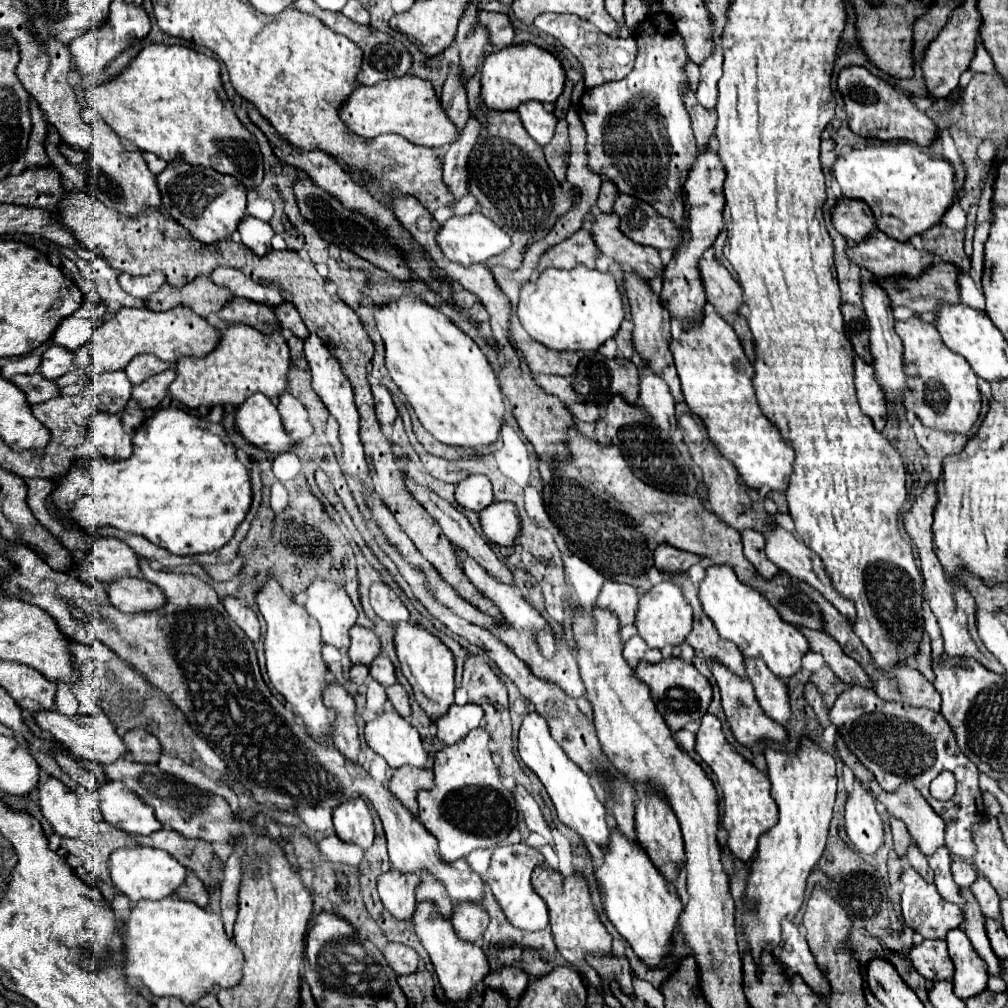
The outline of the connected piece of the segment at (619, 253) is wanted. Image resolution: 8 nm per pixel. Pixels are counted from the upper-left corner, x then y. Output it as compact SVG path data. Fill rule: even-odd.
M600 212L594 218L596 220L592 222L590 234L604 256L614 258L622 266L630 266L630 268L638 270L644 276L644 280L648 280L648 282L658 278L662 260L654 248L644 248L640 244L632 244L632 240L628 240L620 232L620 228L618 228L620 220L616 220L616 214Z

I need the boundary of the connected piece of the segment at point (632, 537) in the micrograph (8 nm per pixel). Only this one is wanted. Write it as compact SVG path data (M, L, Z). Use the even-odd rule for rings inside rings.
M568 428L564 442L570 450L570 458L552 464L552 482L548 490L544 490L544 506L570 552L594 566L606 580L630 584L638 590L638 596L644 596L652 588L648 572L654 566L654 550L660 544L670 544L708 558L716 566L732 566L738 580L764 594L782 620L820 630L816 604L792 588L792 578L786 572L780 572L772 580L760 578L758 588L758 572L742 554L740 534L720 522L710 510L700 512L700 502L694 496L644 484L632 474L618 446L604 446L584 436L578 428ZM696 512L700 512L700 520L696 520Z

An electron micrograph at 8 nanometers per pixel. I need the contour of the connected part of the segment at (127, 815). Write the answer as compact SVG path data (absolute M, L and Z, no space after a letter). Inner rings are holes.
M106 782L98 790L102 816L114 828L128 832L130 836L150 836L160 830L162 824L154 818L152 808L140 798L132 796L120 782Z

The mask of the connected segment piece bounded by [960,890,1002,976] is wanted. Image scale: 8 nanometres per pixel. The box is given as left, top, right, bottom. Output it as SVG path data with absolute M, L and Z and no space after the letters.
M960 890L966 896L966 906L964 906L964 914L966 914L966 926L964 932L968 936L968 940L972 942L976 954L988 964L988 974L990 976L1002 976L1002 968L1000 968L1000 960L996 958L996 954L990 948L990 940L986 936L986 928L984 922L986 918L980 912L980 906L976 904L976 900L972 900L970 890Z

